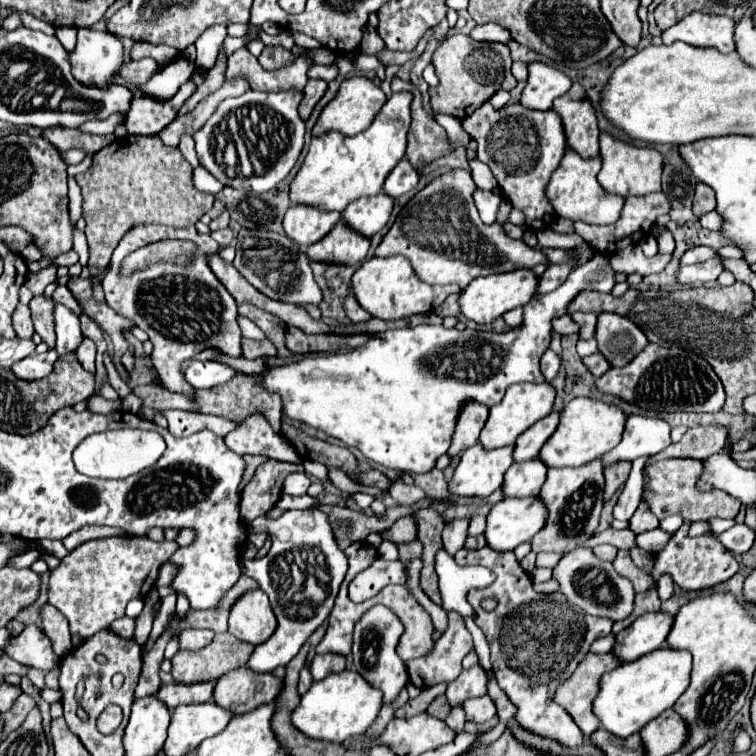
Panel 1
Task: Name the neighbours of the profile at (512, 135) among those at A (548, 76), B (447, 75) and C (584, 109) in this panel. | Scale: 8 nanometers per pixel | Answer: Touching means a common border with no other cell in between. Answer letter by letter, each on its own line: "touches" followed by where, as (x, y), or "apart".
A: touches (533, 108)
B: touches (474, 110)
C: touches (562, 125)

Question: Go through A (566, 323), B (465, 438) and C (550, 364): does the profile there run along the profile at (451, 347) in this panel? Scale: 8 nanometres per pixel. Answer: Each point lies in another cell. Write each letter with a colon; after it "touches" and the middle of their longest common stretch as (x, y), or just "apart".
A: touches (554, 318)
B: touches (458, 418)
C: touches (539, 365)

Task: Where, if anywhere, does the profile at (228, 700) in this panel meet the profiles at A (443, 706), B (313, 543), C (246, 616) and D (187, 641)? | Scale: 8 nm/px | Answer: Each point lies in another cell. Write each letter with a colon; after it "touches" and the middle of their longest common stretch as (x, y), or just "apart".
A: apart
B: touches (257, 671)
C: apart
D: apart

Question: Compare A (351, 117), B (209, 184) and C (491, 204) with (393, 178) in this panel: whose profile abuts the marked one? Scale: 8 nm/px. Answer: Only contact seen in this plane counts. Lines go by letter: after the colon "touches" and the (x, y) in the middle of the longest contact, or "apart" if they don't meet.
A: apart
B: apart
C: apart

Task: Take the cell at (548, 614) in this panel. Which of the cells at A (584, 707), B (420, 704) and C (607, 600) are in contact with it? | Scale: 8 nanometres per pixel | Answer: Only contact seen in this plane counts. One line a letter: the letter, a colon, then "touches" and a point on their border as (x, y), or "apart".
A: touches (563, 706)
B: apart
C: touches (583, 609)

